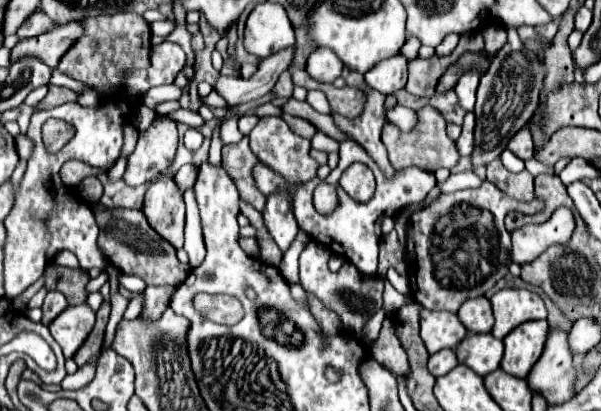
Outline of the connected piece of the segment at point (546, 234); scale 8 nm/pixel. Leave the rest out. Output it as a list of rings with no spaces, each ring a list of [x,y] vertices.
[[[560,207],[552,217],[540,225],[524,225],[512,231],[512,261],[518,265],[534,261],[552,245],[564,245],[570,241],[574,229],[572,211]]]

